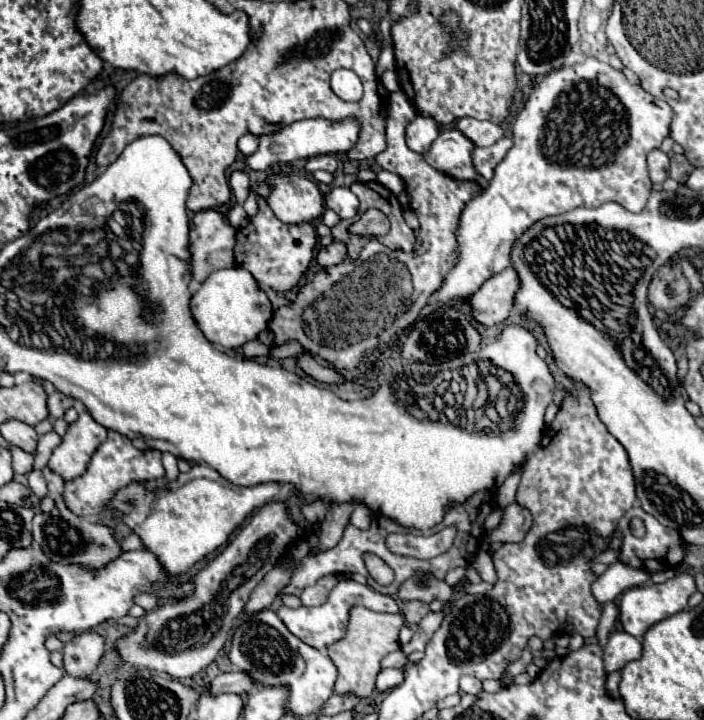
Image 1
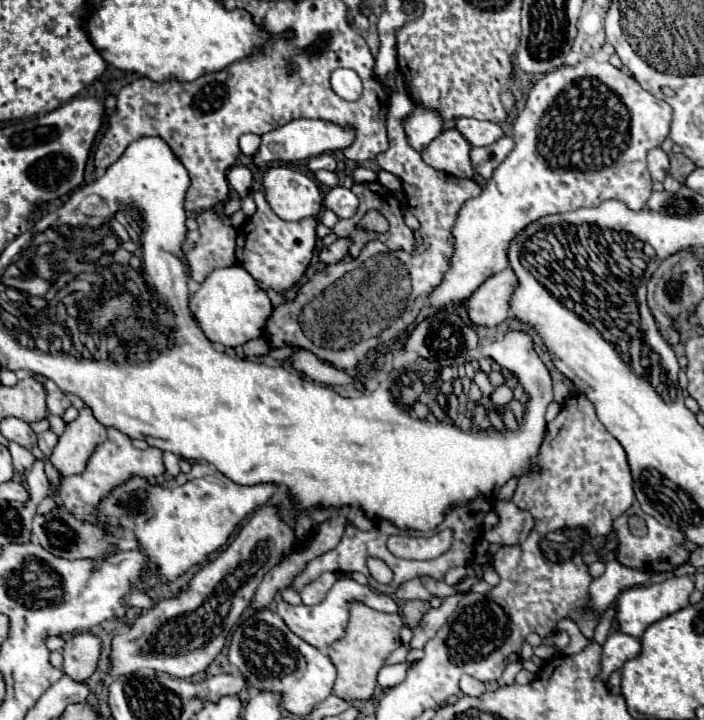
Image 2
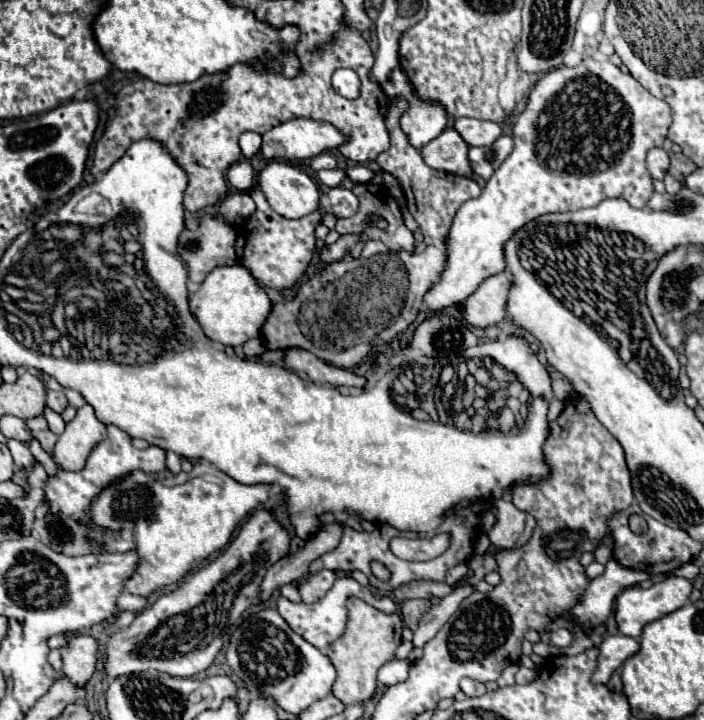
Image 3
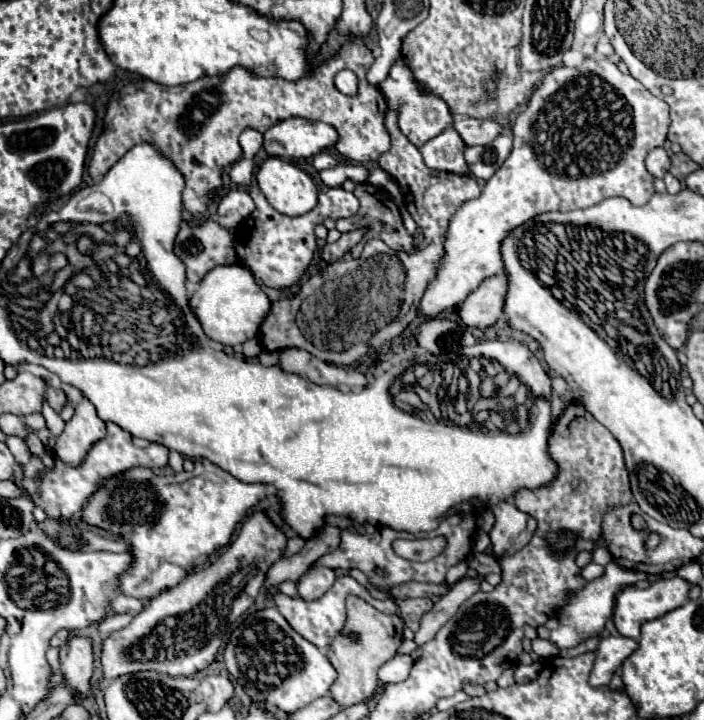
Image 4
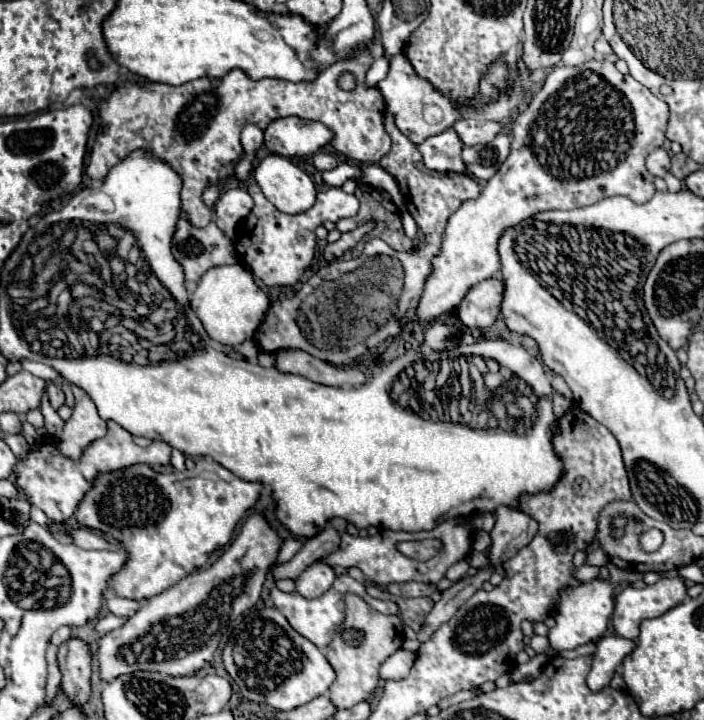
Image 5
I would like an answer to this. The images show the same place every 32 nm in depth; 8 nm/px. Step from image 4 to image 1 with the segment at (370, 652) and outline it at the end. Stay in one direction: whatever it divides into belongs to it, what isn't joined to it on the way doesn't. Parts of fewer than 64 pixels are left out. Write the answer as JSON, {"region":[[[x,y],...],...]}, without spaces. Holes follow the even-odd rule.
{"region":[[[354,606],[350,610],[346,636],[328,646],[328,656],[338,668],[338,680],[336,680],[338,694],[356,694],[360,698],[368,698],[372,694],[382,658],[400,646],[398,632],[402,626],[404,626],[402,614],[380,614],[362,606]]]}

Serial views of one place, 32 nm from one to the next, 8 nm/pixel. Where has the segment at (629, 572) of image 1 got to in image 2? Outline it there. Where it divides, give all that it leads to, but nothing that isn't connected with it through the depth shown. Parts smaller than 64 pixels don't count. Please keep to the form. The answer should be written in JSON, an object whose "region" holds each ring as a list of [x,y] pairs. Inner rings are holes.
{"region":[[[618,560],[608,562],[606,572],[602,576],[594,578],[594,582],[590,584],[592,602],[588,604],[588,608],[594,608],[602,616],[606,612],[606,608],[612,606],[612,602],[616,600],[616,596],[620,592],[624,592],[632,586],[640,586],[648,580],[650,580],[648,572],[628,568],[628,566],[620,564]]]}

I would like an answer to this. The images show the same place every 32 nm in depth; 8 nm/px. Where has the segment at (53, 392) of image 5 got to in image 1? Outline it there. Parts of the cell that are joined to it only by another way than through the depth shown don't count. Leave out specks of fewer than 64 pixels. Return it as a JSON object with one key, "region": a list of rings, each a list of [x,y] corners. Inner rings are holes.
{"region":[[[54,392],[48,396],[48,410],[52,418],[64,418],[64,412],[74,406],[74,400],[70,396],[64,396],[62,392]]]}

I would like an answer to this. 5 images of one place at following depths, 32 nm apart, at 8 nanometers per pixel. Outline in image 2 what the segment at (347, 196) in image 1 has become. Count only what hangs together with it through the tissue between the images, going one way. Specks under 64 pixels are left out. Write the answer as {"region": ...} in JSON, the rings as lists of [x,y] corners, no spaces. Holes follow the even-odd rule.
{"region":[[[336,186],[332,188],[326,198],[324,198],[324,206],[332,212],[336,212],[340,218],[352,218],[358,210],[358,198],[344,186]]]}

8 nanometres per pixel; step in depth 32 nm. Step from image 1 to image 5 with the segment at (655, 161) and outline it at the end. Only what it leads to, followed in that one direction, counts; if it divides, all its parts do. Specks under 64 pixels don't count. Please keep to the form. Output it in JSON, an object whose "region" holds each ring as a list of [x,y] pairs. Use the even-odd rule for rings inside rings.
{"region":[[[656,148],[648,154],[646,158],[646,168],[652,176],[660,176],[664,178],[664,174],[670,170],[670,156],[664,148]]]}

